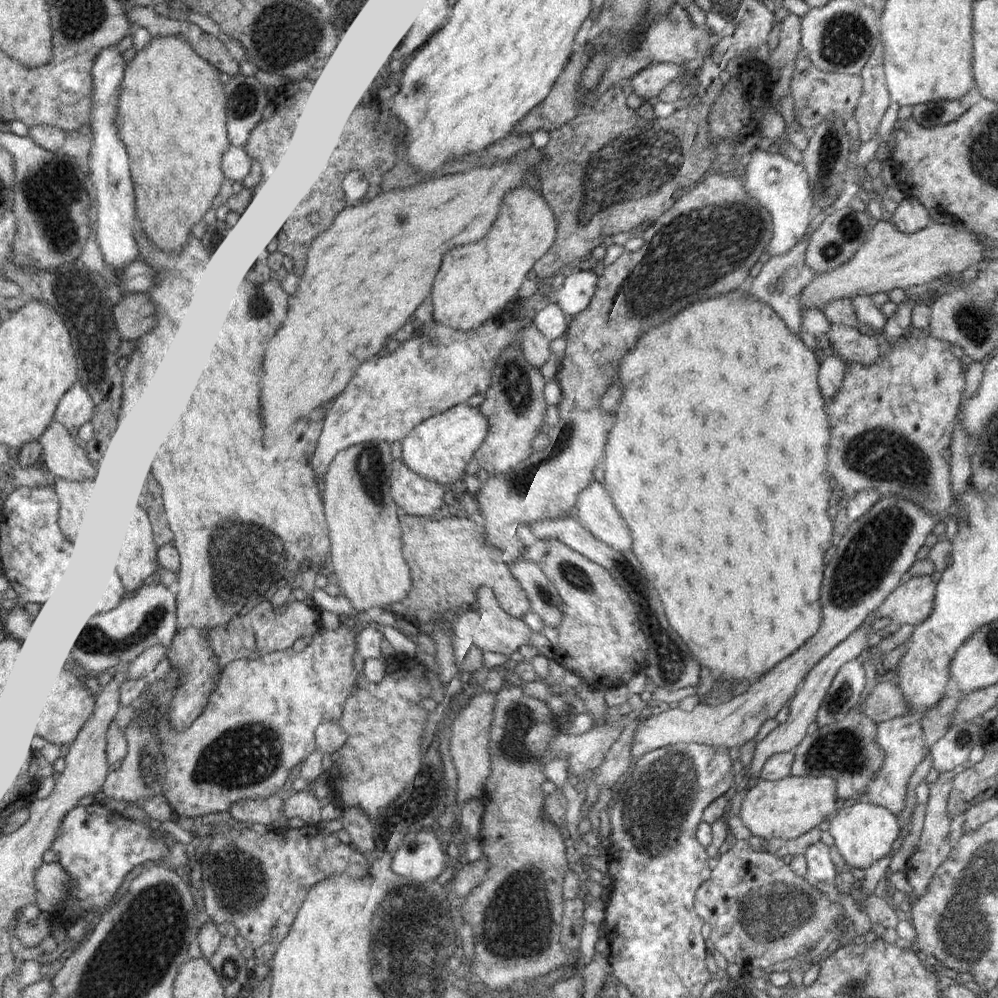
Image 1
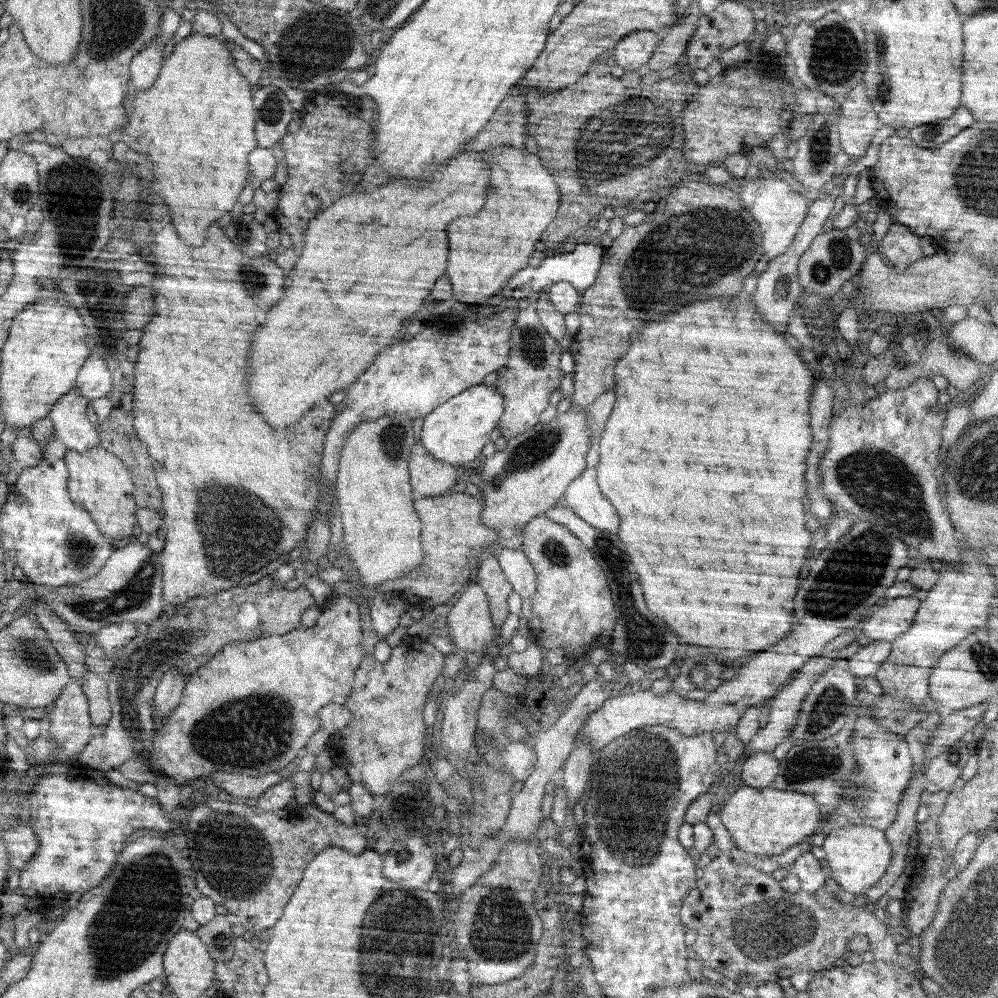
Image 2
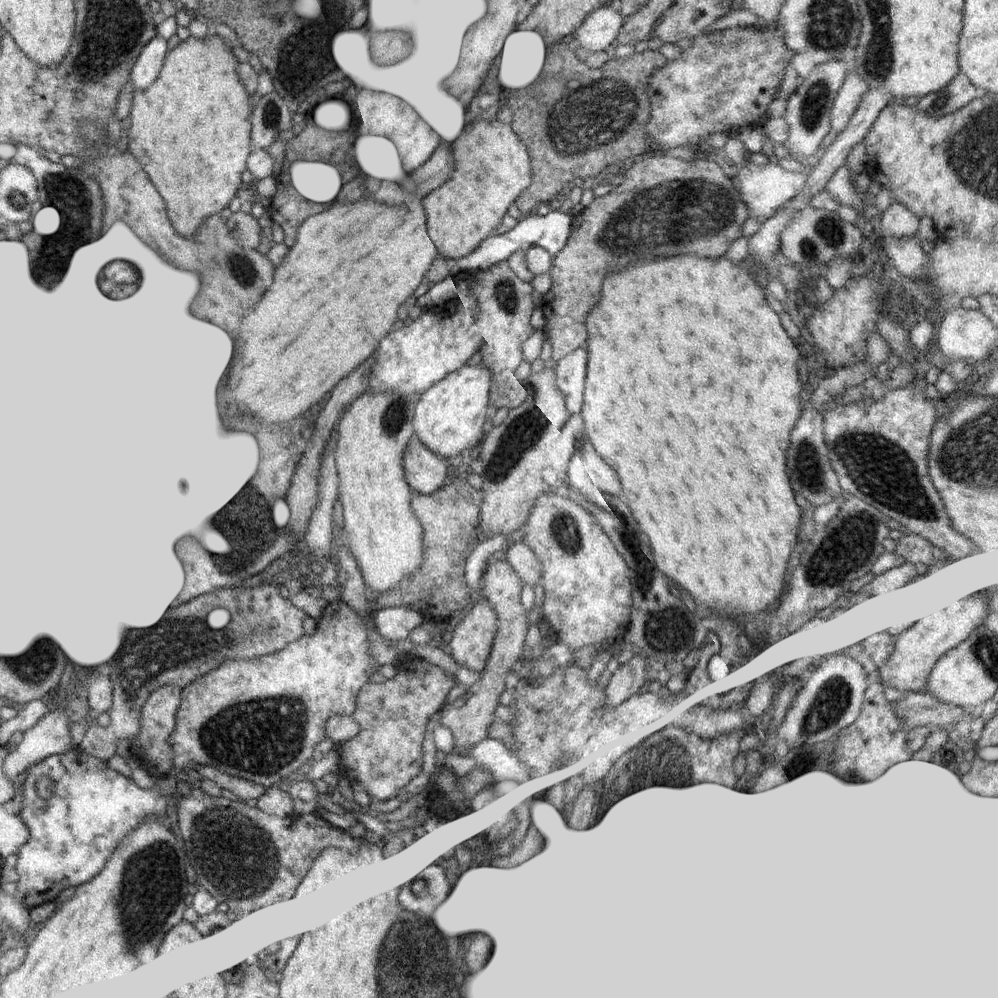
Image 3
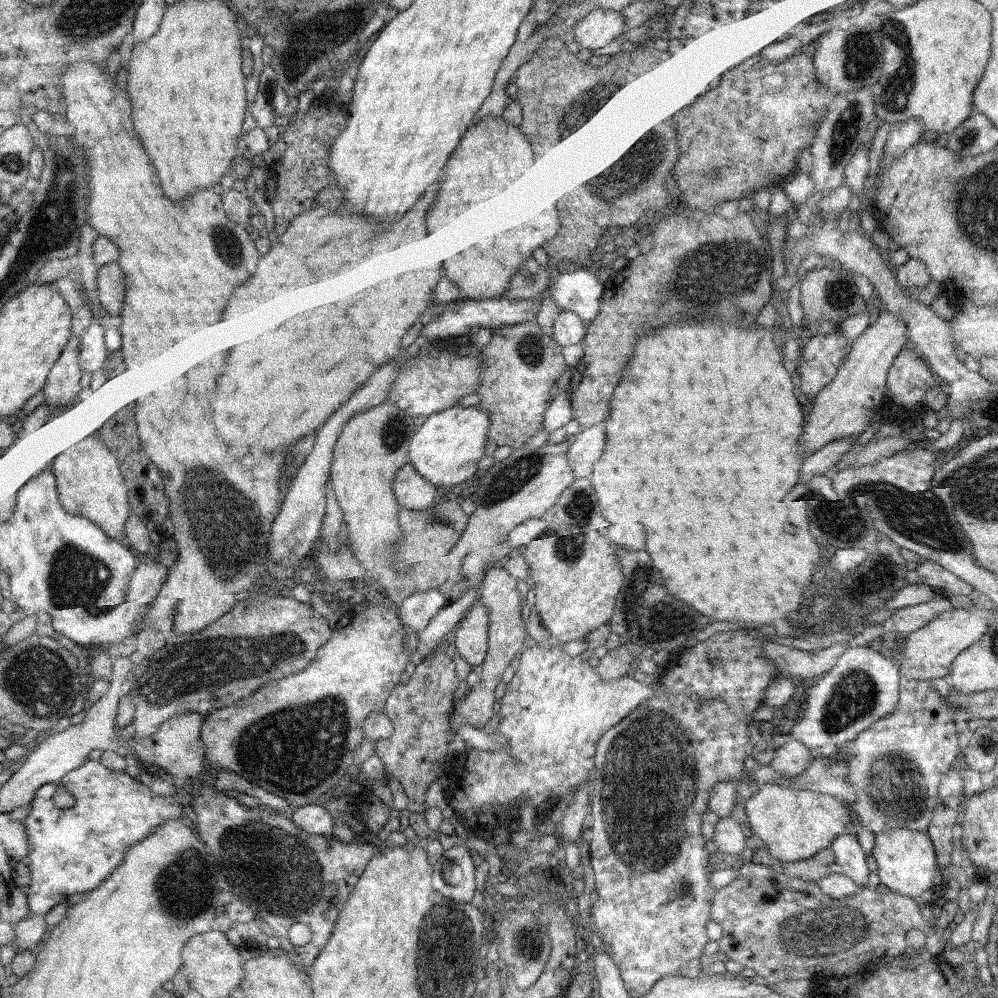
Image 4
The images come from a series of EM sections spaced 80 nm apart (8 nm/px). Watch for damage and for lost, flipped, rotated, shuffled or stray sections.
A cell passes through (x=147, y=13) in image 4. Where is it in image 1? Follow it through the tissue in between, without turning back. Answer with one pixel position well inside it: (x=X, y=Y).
(x=108, y=163)

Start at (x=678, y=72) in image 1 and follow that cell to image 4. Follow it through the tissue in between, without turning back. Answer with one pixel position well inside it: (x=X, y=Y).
(x=595, y=31)

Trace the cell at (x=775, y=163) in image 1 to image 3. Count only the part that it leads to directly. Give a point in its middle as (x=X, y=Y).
(x=766, y=187)

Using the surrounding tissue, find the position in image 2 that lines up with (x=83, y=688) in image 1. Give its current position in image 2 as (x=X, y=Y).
(x=59, y=649)

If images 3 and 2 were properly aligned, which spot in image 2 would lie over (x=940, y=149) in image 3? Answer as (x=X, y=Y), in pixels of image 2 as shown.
(x=942, y=175)

